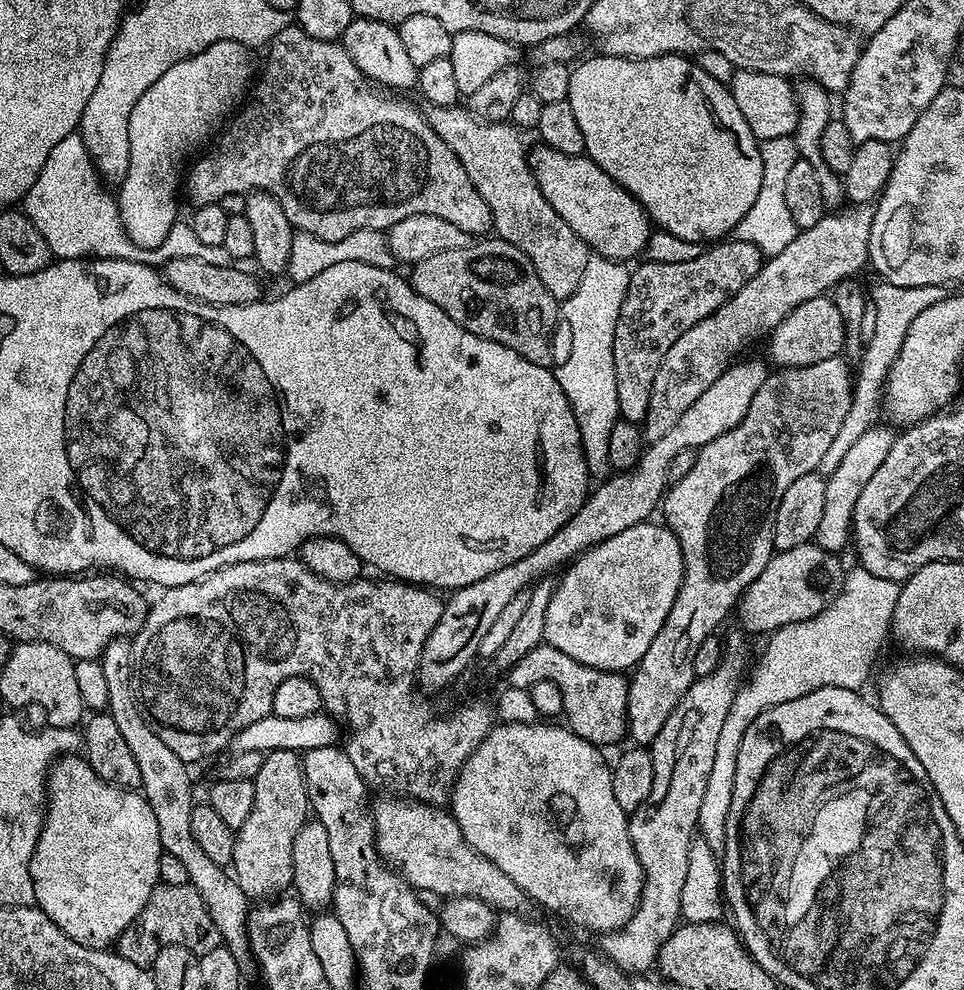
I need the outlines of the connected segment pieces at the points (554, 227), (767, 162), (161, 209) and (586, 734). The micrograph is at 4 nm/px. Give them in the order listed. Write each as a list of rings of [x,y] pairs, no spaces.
[[[428,104],[423,109],[428,125],[454,150],[458,162],[462,162],[462,170],[470,174],[470,182],[474,182],[474,190],[486,198],[486,206],[490,206],[492,227],[499,239],[510,242],[522,250],[534,262],[534,270],[538,270],[538,278],[542,278],[542,286],[550,290],[550,294],[563,302],[578,290],[578,282],[582,282],[582,273],[586,270],[586,262],[590,258],[588,244],[546,202],[542,190],[538,190],[538,182],[528,164],[526,147],[520,141],[521,133],[511,123],[485,124],[476,119],[467,107],[434,106]]]
[[[783,136],[773,140],[759,141],[762,154],[762,190],[758,190],[758,198],[754,198],[754,206],[746,210],[746,218],[738,222],[734,233],[735,239],[745,240],[758,246],[761,257],[767,258],[774,254],[782,254],[790,242],[794,242],[797,226],[794,218],[786,207],[786,181],[794,162],[798,162],[800,151],[792,136]]]
[[[214,42],[214,46],[182,62],[174,62],[174,66],[138,98],[130,114],[128,131],[130,170],[118,186],[120,221],[137,249],[159,249],[166,234],[170,234],[178,222],[180,204],[176,195],[182,192],[180,163],[187,152],[199,153],[237,111],[254,80],[252,56],[253,49],[242,42]]]
[[[539,644],[506,673],[509,685],[516,688],[533,688],[538,682],[554,682],[562,690],[563,719],[574,734],[597,746],[616,744],[625,739],[628,730],[628,681],[627,675],[607,672],[574,662],[570,654],[554,650],[554,646]]]

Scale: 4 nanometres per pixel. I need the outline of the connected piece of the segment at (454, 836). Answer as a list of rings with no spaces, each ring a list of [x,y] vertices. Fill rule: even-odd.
[[[407,798],[380,799],[384,800],[378,801],[370,808],[372,825],[376,829],[376,850],[380,853],[381,860],[399,872],[413,888],[424,894],[433,892],[434,895],[440,896],[439,898],[453,896],[476,898],[486,902],[500,914],[520,914],[525,911],[523,909],[524,904],[526,905],[524,891],[518,886],[514,886],[514,882],[510,882],[510,878],[506,878],[506,874],[502,874],[502,870],[498,870],[498,866],[494,862],[490,862],[488,858],[482,858],[470,846],[470,842],[466,842],[451,811]]]

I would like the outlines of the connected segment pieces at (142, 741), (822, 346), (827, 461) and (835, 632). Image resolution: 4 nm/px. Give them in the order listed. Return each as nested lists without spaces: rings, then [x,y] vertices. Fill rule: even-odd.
[[[125,638],[115,640],[106,646],[104,653],[98,657],[102,670],[106,674],[106,682],[109,683],[110,702],[108,703],[107,715],[114,718],[114,722],[118,726],[118,730],[122,734],[122,738],[126,738],[130,750],[134,754],[134,762],[138,762],[138,774],[140,775],[139,791],[148,799],[150,810],[154,810],[154,819],[158,822],[158,838],[160,846],[164,852],[174,854],[174,858],[178,858],[178,862],[182,862],[182,866],[186,866],[186,874],[188,875],[188,883],[192,884],[198,894],[202,894],[202,902],[206,902],[206,910],[210,914],[210,918],[214,922],[214,926],[218,926],[218,934],[220,935],[223,947],[230,950],[230,954],[234,954],[236,961],[240,963],[241,969],[248,970],[253,967],[252,948],[248,944],[248,913],[250,911],[250,897],[244,893],[240,883],[236,881],[235,875],[230,874],[227,867],[222,866],[218,862],[213,862],[202,851],[202,846],[198,846],[198,842],[194,842],[194,830],[190,830],[190,814],[194,807],[194,799],[192,800],[192,776],[189,765],[182,762],[182,758],[178,758],[178,754],[174,754],[174,750],[170,750],[170,746],[166,746],[166,742],[162,742],[162,738],[158,738],[155,727],[150,723],[147,715],[142,711],[142,705],[138,699],[137,689],[134,687],[134,681],[138,676],[138,652],[132,649],[133,641]]]
[[[831,295],[810,298],[810,302],[802,302],[802,306],[794,309],[767,337],[771,363],[780,368],[797,368],[834,358],[844,351],[844,334],[842,314],[838,312],[838,306],[834,306]]]
[[[876,282],[876,285],[870,288],[870,306],[876,315],[874,335],[863,345],[858,361],[860,372],[858,368],[854,376],[852,405],[846,414],[846,422],[842,422],[842,430],[838,430],[838,435],[830,441],[830,447],[822,458],[818,469],[821,476],[827,478],[837,469],[838,462],[842,461],[850,446],[853,446],[873,423],[872,411],[881,407],[888,371],[902,350],[902,342],[910,326],[914,326],[914,318],[918,318],[918,314],[922,314],[926,306],[934,306],[934,302],[944,299],[945,295],[945,289],[941,286],[894,286],[887,282]]]
[[[859,566],[849,567],[844,573],[844,584],[840,592],[814,618],[794,622],[782,626],[777,632],[767,637],[768,645],[756,664],[756,669],[747,677],[748,685],[743,685],[732,700],[730,714],[726,714],[726,722],[722,722],[722,731],[718,733],[718,747],[714,749],[714,767],[710,769],[710,778],[706,778],[706,794],[702,794],[702,806],[698,809],[698,836],[703,843],[710,846],[717,854],[723,853],[726,842],[726,818],[730,814],[730,798],[734,798],[734,770],[738,767],[738,746],[742,746],[742,734],[766,710],[778,706],[782,702],[794,702],[794,698],[802,698],[819,688],[863,689],[872,667],[876,664],[876,655],[880,647],[890,636],[894,610],[898,606],[900,584],[890,578],[878,578],[878,574],[870,574],[870,570]]]

